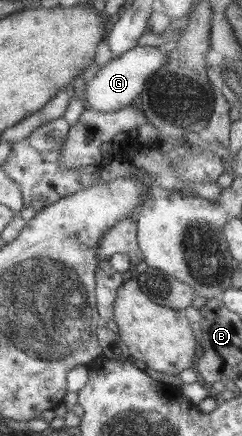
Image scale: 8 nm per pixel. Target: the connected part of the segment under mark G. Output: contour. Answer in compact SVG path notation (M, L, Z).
M138 46L126 50L122 55L111 60L102 68L98 69L95 76L85 83L84 97L87 103L84 103L84 109L96 110L96 112L114 112L129 106L136 99L144 88L144 81L150 78L151 74L160 70L166 63L167 53L160 48L150 48L150 46Z

